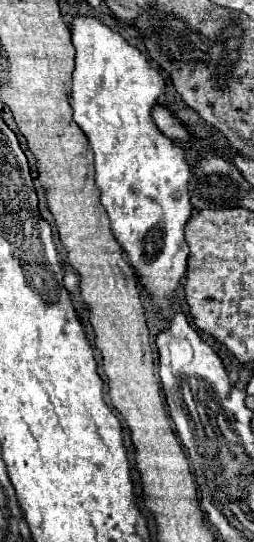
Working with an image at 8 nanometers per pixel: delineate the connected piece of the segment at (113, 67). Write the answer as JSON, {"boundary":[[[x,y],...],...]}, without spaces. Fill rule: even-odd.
{"boundary":[[[75,16],[71,34],[77,58],[75,70],[71,74],[69,102],[73,106],[73,120],[87,134],[95,152],[95,180],[101,188],[101,204],[109,214],[113,236],[129,256],[129,262],[143,286],[153,294],[161,314],[167,316],[171,306],[169,296],[177,288],[187,268],[189,246],[185,242],[185,224],[191,218],[193,204],[189,198],[191,164],[185,156],[187,152],[181,144],[173,144],[171,138],[161,134],[151,116],[153,106],[159,104],[159,96],[165,94],[165,78],[159,70],[151,68],[147,58],[135,46],[129,46],[121,34],[113,32],[99,18]]]}

